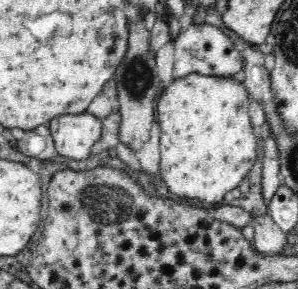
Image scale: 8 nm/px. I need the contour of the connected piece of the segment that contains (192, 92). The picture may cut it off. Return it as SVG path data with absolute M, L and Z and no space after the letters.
M189 73L185 77L175 79L170 87L165 88L161 98L157 101L157 122L160 127L160 174L162 180L167 185L170 193L175 193L179 197L186 197L187 199L198 199L201 203L219 203L225 197L227 191L239 187L239 183L246 179L251 167L255 165L255 159L257 159L257 137L253 133L253 125L251 125L251 119L249 119L248 105L249 105L249 93L244 87L242 80L231 79L230 77L211 77L210 75L201 75L200 73Z

